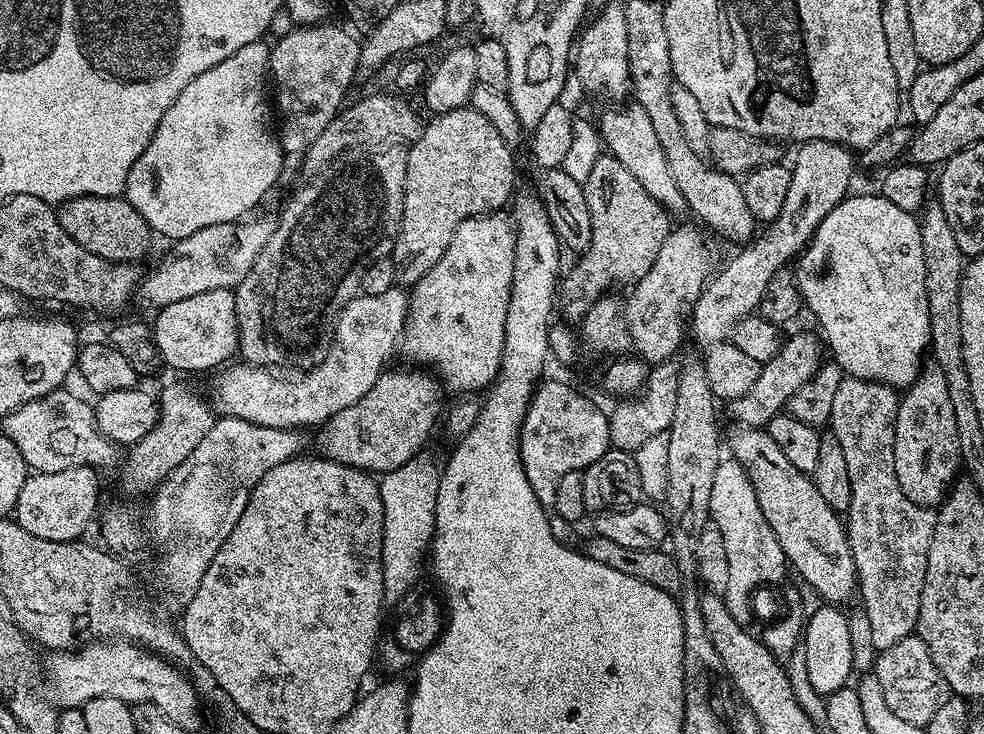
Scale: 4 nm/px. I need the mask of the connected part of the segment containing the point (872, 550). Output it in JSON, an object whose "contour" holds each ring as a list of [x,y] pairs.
{"contour":[[[845,378],[836,391],[830,421],[830,430],[834,438],[838,438],[838,446],[842,446],[842,455],[846,458],[846,470],[850,470],[852,498],[846,513],[848,545],[856,563],[858,600],[864,603],[861,605],[866,618],[870,618],[870,631],[877,650],[894,646],[916,631],[926,578],[926,558],[930,554],[930,538],[934,538],[936,525],[936,512],[910,502],[910,498],[902,494],[902,486],[898,486],[898,474],[894,474],[894,426],[900,402],[897,389],[888,384]]]}

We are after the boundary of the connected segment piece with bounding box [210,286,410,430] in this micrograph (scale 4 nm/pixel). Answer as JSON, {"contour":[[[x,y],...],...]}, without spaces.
{"contour":[[[394,286],[386,290],[386,294],[374,294],[373,296],[358,295],[353,298],[336,319],[332,348],[323,362],[315,368],[305,371],[301,380],[283,380],[283,375],[267,368],[261,368],[258,364],[246,364],[232,362],[221,367],[211,377],[212,396],[210,403],[220,416],[233,416],[242,418],[246,422],[254,422],[258,426],[270,426],[271,428],[295,428],[303,429],[303,424],[316,424],[322,426],[338,410],[346,410],[346,406],[354,406],[358,398],[370,394],[374,382],[389,367],[388,359],[398,352],[398,345],[404,335],[404,323],[408,320],[410,296],[403,287]]]}

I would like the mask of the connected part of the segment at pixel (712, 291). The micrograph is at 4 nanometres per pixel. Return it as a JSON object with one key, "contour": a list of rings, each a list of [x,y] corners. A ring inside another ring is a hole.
{"contour":[[[808,140],[799,148],[791,165],[789,191],[778,217],[769,221],[720,272],[718,270],[709,279],[692,306],[690,332],[692,326],[697,342],[704,344],[703,347],[709,348],[729,339],[737,322],[759,307],[762,294],[774,274],[807,247],[826,214],[849,195],[852,174],[856,171],[856,158],[851,149],[825,140]]]}

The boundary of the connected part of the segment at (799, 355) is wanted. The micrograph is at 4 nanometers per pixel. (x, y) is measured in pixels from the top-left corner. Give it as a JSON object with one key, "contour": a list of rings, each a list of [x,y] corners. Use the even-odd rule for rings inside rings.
{"contour":[[[796,332],[789,340],[787,337],[781,343],[778,354],[774,354],[774,358],[770,358],[761,367],[758,382],[754,382],[754,386],[750,386],[750,390],[742,394],[742,398],[731,401],[732,416],[737,425],[745,428],[764,428],[774,417],[785,411],[790,394],[795,394],[805,382],[814,378],[822,363],[822,340],[813,332]]]}

